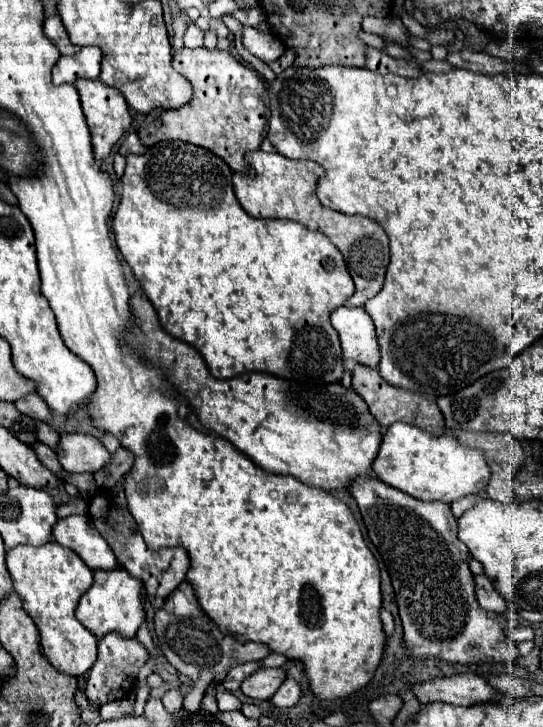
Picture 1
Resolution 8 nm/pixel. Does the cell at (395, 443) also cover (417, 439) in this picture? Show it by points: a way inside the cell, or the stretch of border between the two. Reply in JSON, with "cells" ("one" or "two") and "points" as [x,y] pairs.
{"cells":"one","points":[[402,450],[424,441]]}

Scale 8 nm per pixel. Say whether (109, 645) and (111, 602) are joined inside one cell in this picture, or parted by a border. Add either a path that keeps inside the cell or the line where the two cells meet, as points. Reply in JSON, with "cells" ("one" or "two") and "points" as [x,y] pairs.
{"cells":"two","points":[[98,639],[103,638],[104,636],[106,636],[106,634],[109,634],[110,632],[117,632],[118,634],[125,636],[126,638],[135,637]]}

